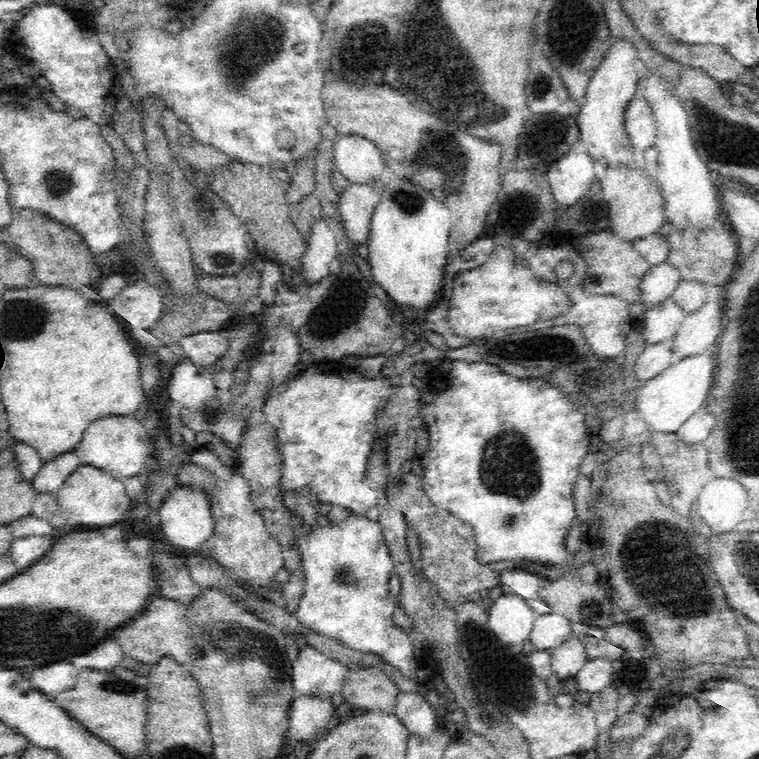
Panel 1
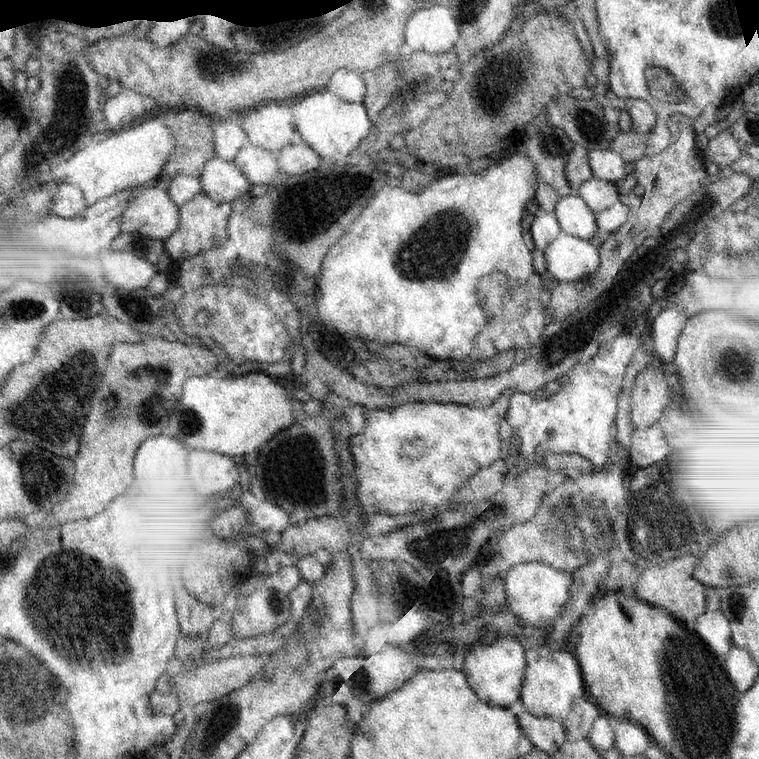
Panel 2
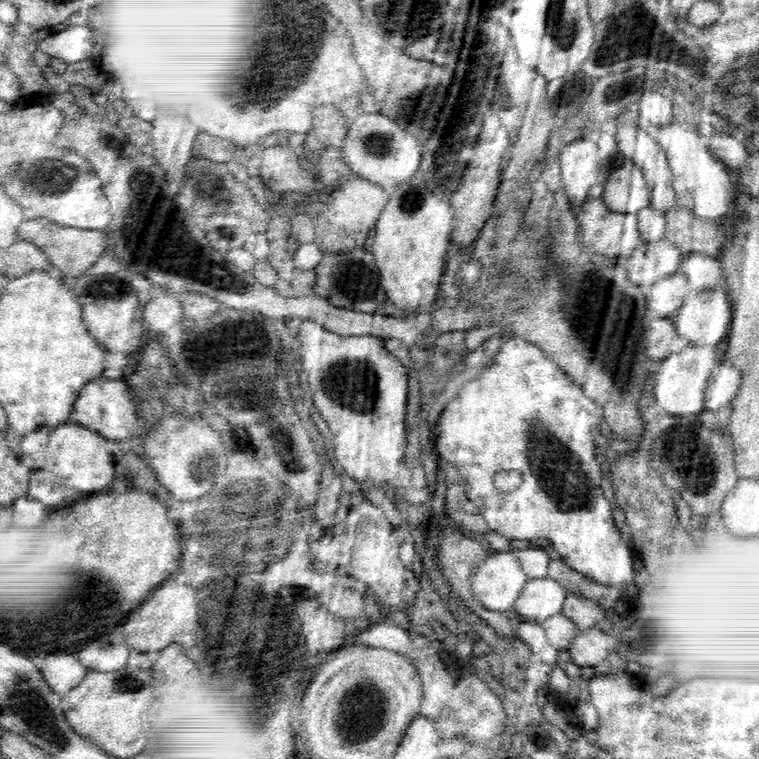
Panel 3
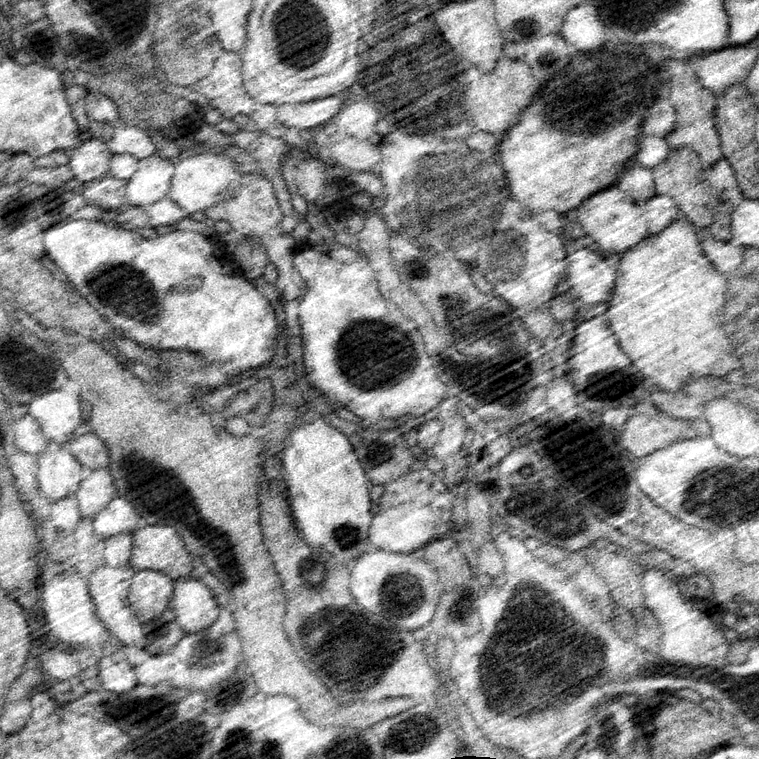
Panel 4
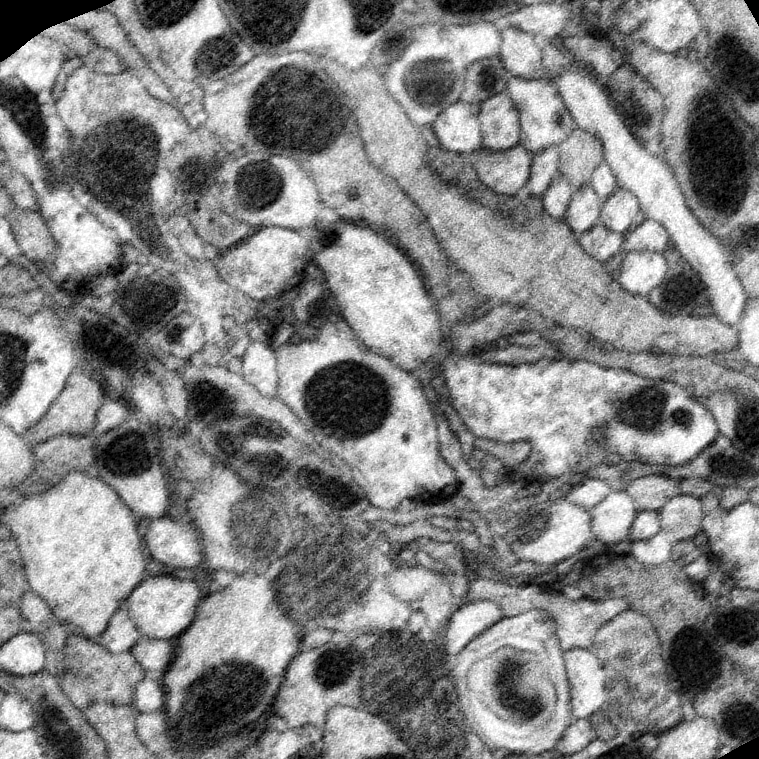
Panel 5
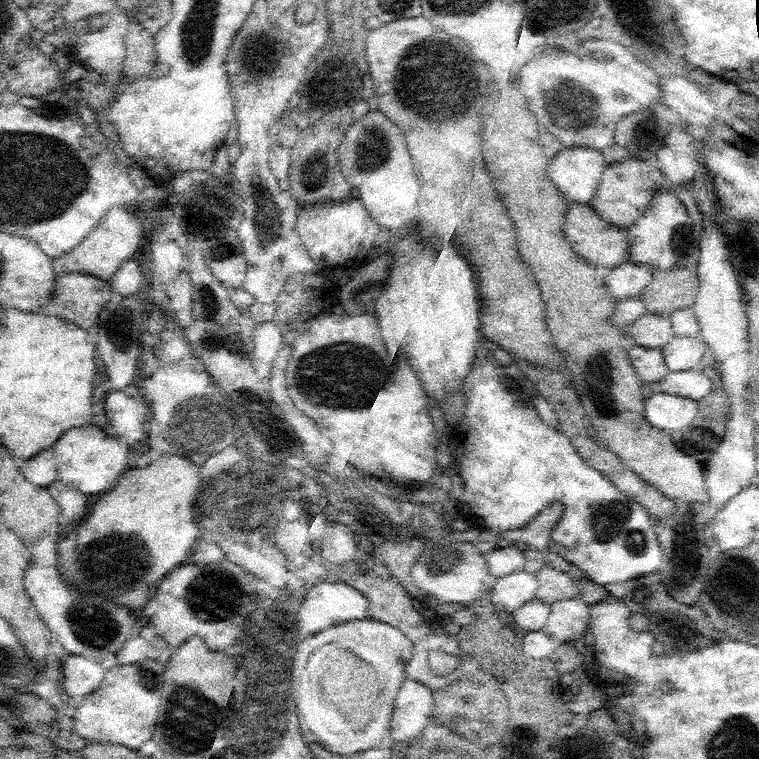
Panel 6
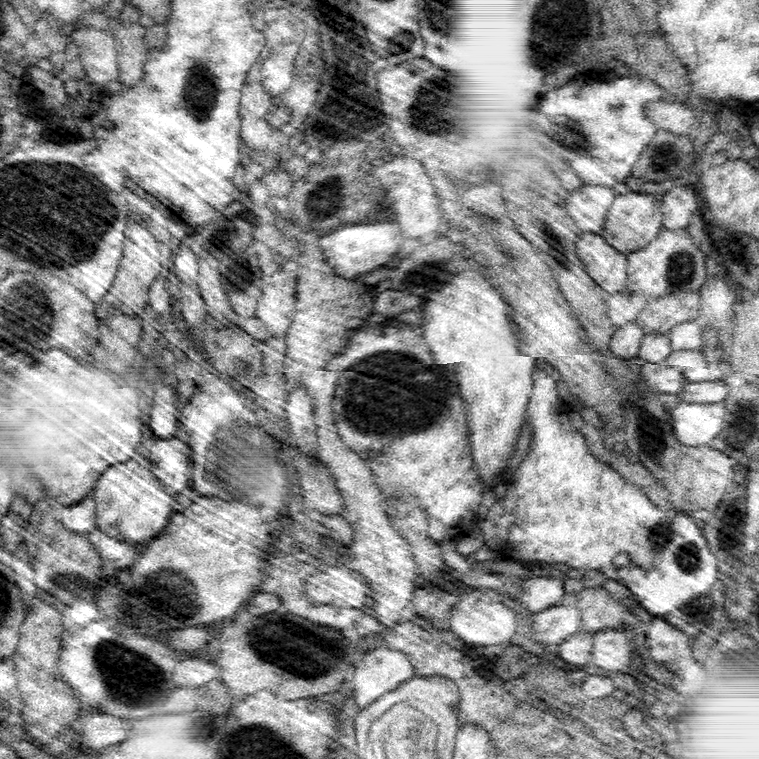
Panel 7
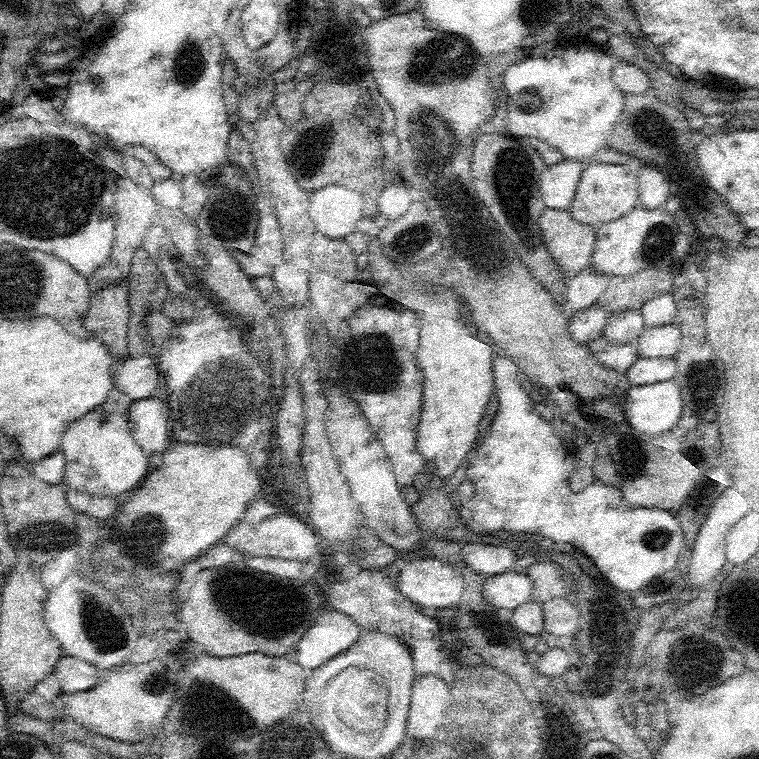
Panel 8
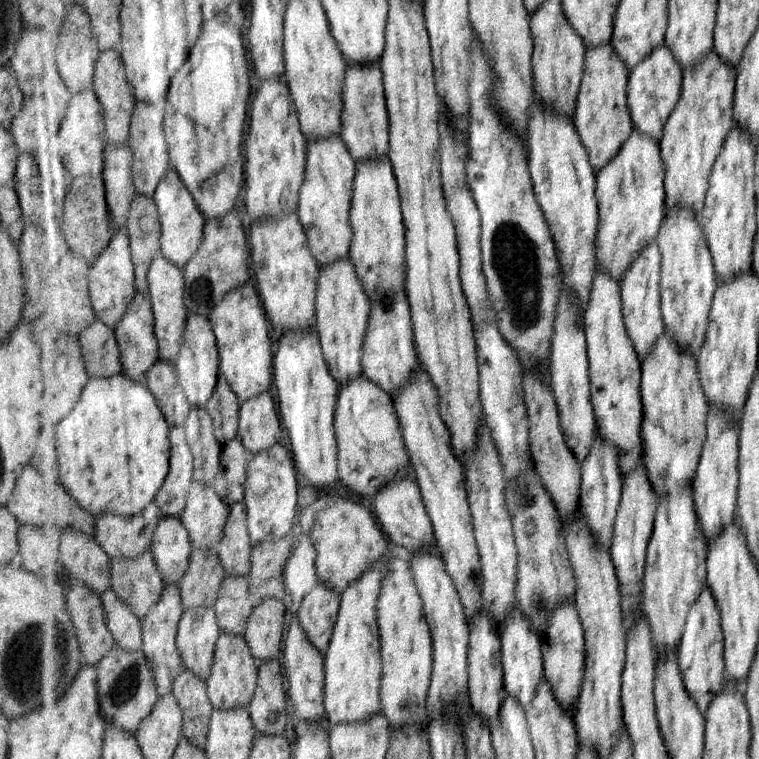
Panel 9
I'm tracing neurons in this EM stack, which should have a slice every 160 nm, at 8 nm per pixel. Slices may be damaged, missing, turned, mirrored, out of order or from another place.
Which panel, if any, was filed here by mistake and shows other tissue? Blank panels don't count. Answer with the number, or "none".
9

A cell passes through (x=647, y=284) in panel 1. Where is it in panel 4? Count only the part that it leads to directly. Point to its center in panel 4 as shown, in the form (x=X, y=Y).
(x=118, y=516)

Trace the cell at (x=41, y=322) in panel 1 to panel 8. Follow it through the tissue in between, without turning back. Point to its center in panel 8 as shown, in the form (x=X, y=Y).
(x=39, y=379)

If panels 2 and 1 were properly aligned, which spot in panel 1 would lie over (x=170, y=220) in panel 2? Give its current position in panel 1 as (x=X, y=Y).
(x=621, y=238)

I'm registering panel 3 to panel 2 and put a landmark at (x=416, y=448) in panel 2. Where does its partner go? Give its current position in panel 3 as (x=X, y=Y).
(x=360, y=394)

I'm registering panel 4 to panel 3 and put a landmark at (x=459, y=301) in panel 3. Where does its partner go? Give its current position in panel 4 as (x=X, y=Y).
(x=268, y=459)

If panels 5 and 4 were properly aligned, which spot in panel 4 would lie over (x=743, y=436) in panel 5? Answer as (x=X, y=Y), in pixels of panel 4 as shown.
(x=16, y=224)

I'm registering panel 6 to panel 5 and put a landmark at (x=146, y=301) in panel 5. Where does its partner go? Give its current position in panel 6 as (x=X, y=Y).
(x=209, y=209)

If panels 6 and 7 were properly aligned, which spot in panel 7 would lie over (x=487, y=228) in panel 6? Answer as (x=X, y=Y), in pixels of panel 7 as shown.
(x=515, y=252)

